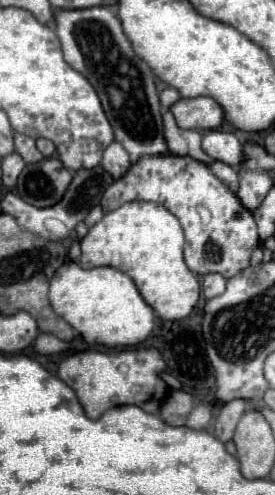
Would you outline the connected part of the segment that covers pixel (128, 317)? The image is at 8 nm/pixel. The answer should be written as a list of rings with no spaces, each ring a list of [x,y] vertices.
[[[72,261],[64,263],[50,281],[50,305],[84,337],[86,343],[106,347],[138,345],[154,327],[154,309],[138,293],[134,281],[114,267],[82,269]]]

